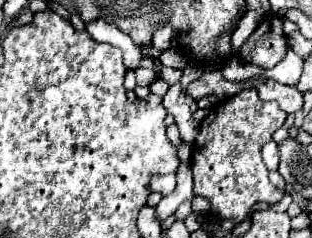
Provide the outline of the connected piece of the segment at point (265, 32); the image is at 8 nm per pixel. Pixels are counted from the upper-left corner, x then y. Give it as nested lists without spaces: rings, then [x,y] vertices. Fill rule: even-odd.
[[[277,16],[265,18],[249,40],[241,46],[237,56],[249,64],[261,68],[273,68],[279,64],[289,50],[287,36],[283,34],[283,22]]]

